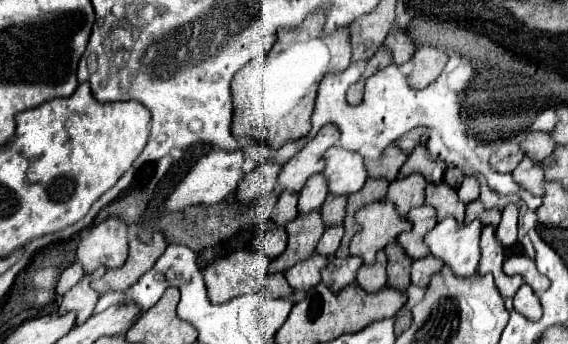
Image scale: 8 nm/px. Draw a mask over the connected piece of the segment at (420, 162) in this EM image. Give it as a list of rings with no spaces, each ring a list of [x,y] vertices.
[[[416,146],[414,152],[408,156],[408,160],[404,162],[404,166],[400,168],[400,176],[406,178],[410,174],[422,174],[428,183],[430,182],[433,169],[437,164],[442,164],[446,169],[446,164],[440,160],[430,160],[426,146]]]

